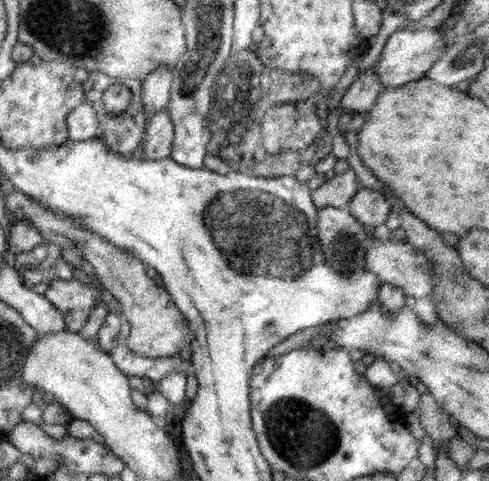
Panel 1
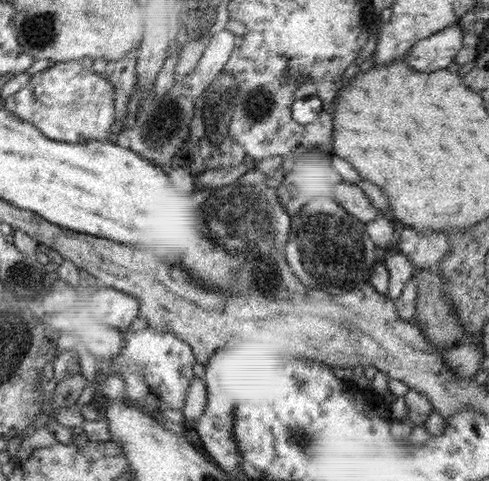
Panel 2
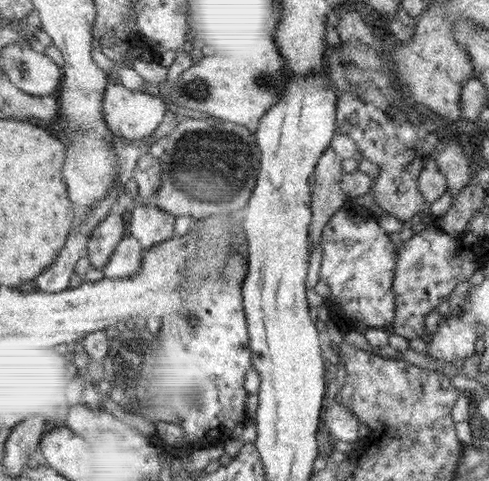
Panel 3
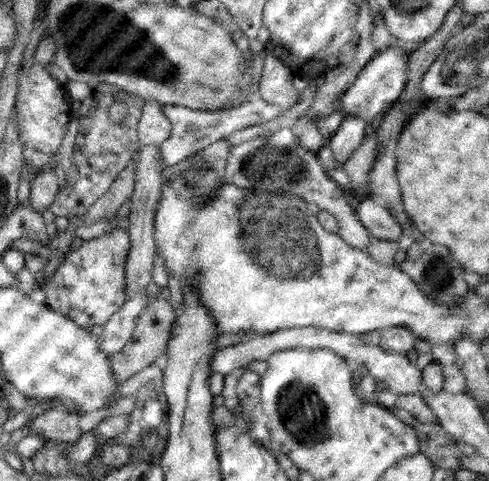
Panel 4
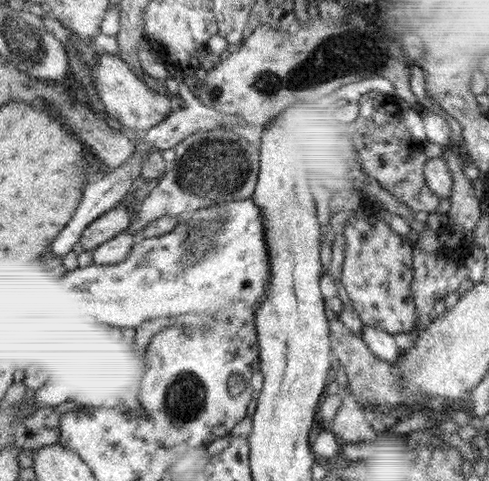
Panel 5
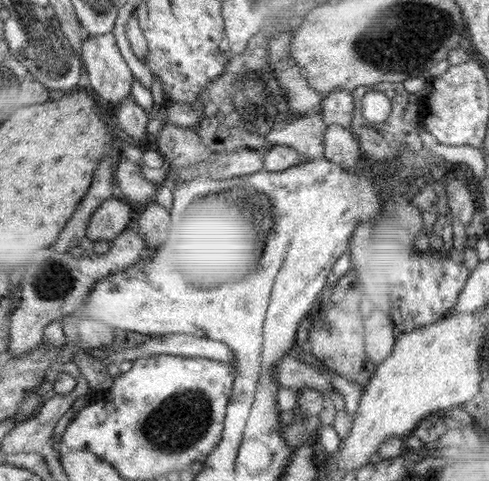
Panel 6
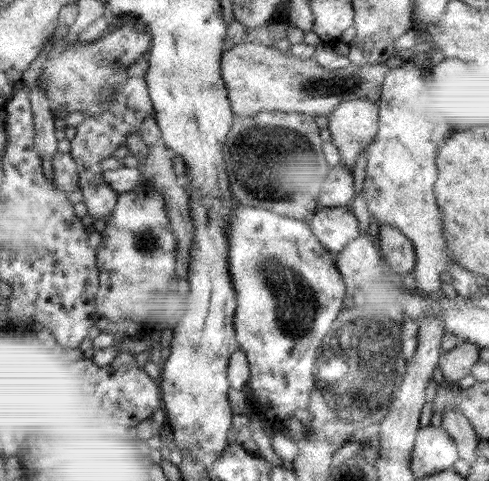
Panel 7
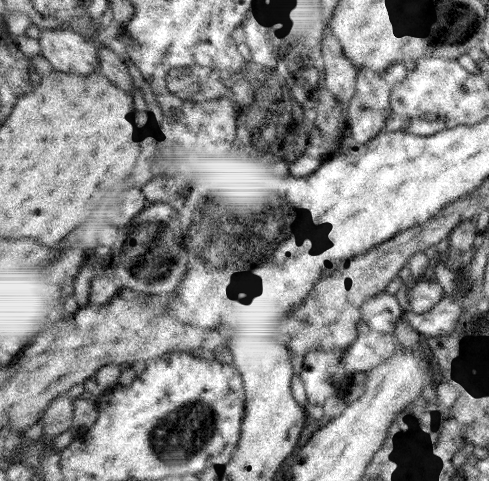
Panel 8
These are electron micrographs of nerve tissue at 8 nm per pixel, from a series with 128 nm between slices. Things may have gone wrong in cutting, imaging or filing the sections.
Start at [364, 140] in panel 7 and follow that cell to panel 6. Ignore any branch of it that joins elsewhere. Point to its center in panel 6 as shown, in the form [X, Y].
[106, 71]

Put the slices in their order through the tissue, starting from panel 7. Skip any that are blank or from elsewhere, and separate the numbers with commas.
7, 3, 5, 4, 6, 1, 8, 2

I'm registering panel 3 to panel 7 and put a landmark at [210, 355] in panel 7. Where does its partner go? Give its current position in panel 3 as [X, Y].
[274, 358]

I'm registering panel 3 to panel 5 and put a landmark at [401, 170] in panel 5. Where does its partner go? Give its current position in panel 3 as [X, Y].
[404, 182]

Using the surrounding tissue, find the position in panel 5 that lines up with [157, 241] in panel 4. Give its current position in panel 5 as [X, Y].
[333, 235]

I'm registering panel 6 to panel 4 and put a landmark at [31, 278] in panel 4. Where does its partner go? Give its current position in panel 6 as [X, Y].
[467, 277]

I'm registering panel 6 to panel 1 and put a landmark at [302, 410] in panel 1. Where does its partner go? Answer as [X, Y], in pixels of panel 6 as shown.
[177, 405]

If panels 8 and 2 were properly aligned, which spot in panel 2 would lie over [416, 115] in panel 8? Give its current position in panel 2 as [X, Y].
[75, 121]

